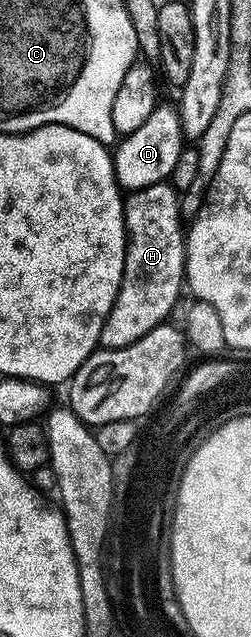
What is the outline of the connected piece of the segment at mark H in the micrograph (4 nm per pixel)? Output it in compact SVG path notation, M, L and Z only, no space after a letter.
M170 182L153 184L152 186L144 186L140 190L130 192L124 200L126 206L126 261L124 262L124 274L120 282L120 290L116 294L116 302L112 306L112 310L108 314L108 318L104 322L104 330L100 330L99 345L104 348L123 348L124 346L132 346L132 342L136 342L140 338L144 338L144 334L148 334L148 330L152 330L158 324L163 323L167 319L166 316L178 304L178 295L181 294L182 288L184 292L184 273L186 271L186 242L184 239L184 217L180 207L180 192Z

